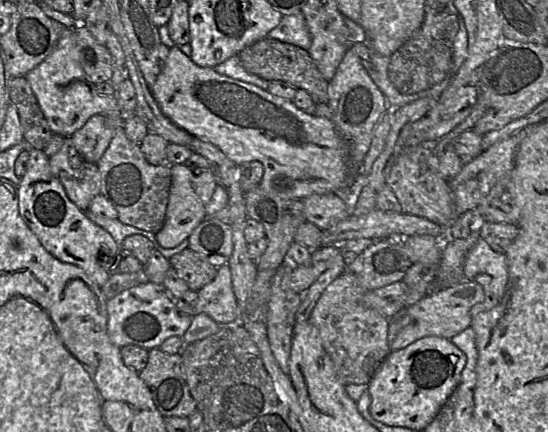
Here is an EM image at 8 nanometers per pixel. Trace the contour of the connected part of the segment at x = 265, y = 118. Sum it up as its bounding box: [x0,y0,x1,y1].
[152,46,355,200]

